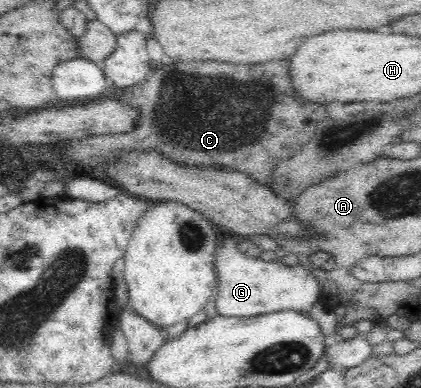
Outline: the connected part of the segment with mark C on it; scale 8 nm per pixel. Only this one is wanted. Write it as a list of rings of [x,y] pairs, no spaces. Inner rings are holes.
[[[276,60],[276,62],[266,62],[266,64],[218,64],[218,62],[180,62],[175,61],[172,64],[165,65],[161,62],[151,61],[150,72],[146,76],[145,80],[139,84],[133,85],[132,87],[127,87],[120,96],[120,101],[130,104],[132,108],[136,108],[140,112],[140,120],[136,124],[136,128],[130,132],[130,134],[106,134],[106,136],[86,136],[82,140],[72,140],[66,150],[62,150],[62,158],[64,160],[70,160],[74,164],[80,164],[80,166],[96,166],[102,162],[102,156],[106,154],[122,154],[124,150],[128,148],[142,148],[142,150],[158,150],[162,152],[162,156],[170,158],[172,162],[180,162],[180,164],[185,164],[186,166],[223,166],[224,168],[229,168],[230,170],[237,170],[238,172],[245,172],[251,176],[258,184],[268,185],[270,184],[270,179],[268,176],[272,174],[272,170],[276,168],[276,162],[282,160],[282,158],[290,158],[294,156],[298,150],[302,149],[305,145],[309,144],[312,136],[314,136],[314,130],[316,130],[316,125],[318,125],[322,120],[327,118],[328,112],[326,106],[322,104],[310,104],[310,102],[298,102],[296,92],[294,92],[294,86],[292,86],[292,80],[290,80],[290,74],[288,74],[290,66],[288,66],[288,60]]]

